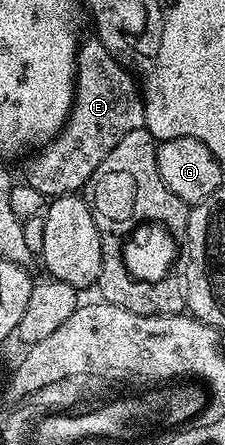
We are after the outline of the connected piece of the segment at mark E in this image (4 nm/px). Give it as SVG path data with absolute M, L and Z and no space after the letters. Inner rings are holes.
M90 35L78 47L78 73L74 76L74 105L70 117L57 135L25 158L25 184L36 187L36 191L48 199L85 190L92 171L108 159L108 151L112 151L128 131L141 129L145 123L146 102L135 78L97 36Z

